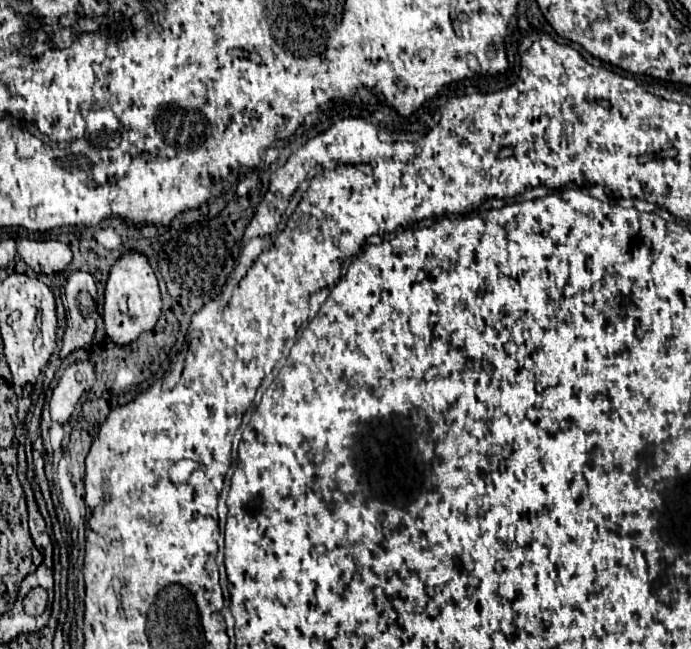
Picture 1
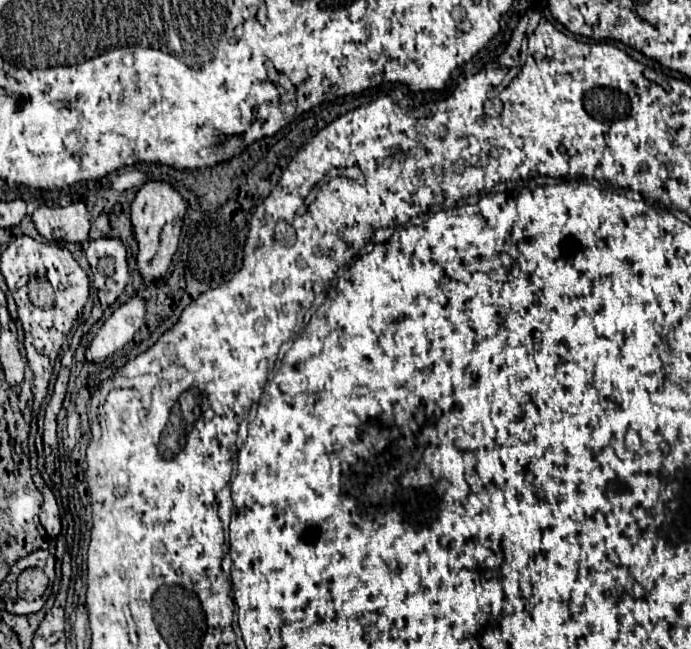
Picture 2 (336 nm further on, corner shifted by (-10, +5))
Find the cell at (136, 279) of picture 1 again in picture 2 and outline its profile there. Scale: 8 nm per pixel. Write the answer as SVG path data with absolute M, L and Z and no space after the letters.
M146 182L138 190L134 202L132 202L132 226L138 242L138 268L144 278L144 282L160 280L178 248L183 226L183 216L188 207L188 202L178 190L174 190L166 182Z

